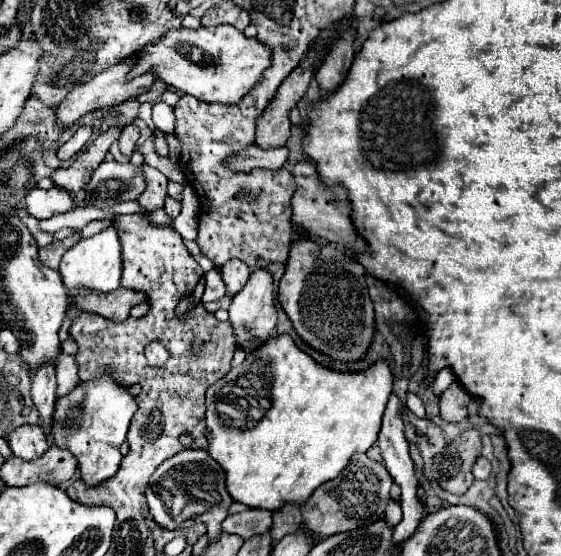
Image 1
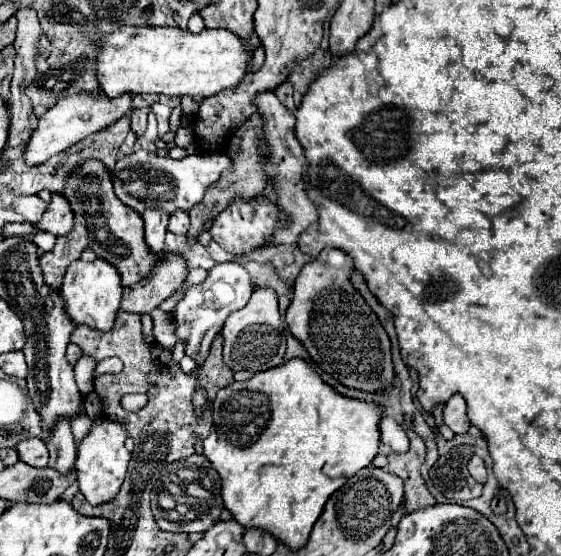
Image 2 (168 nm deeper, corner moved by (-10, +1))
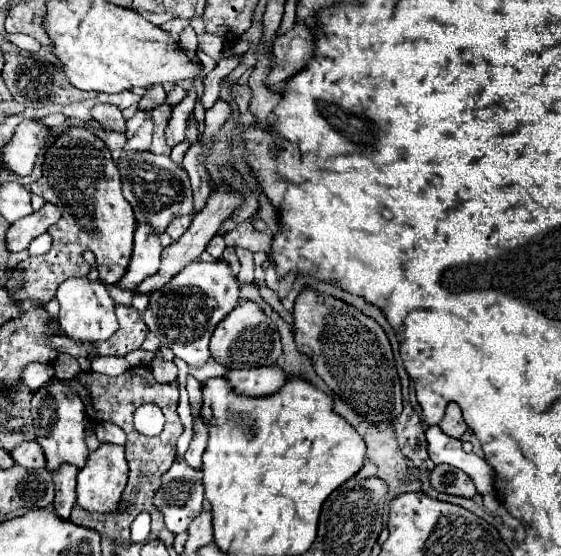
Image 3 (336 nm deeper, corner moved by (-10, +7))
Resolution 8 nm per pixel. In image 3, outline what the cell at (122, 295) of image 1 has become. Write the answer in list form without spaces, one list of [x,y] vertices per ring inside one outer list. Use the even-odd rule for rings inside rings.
[[[215,189],[215,191],[211,193],[207,205],[203,207],[203,211],[199,211],[199,213],[193,217],[191,227],[181,235],[181,239],[175,241],[175,243],[171,243],[169,247],[163,249],[159,271],[157,271],[155,275],[147,277],[147,279],[141,283],[141,285],[137,287],[137,293],[147,295],[147,293],[151,293],[151,291],[163,287],[165,283],[169,283],[169,279],[171,279],[177,271],[181,271],[183,267],[187,267],[187,263],[195,261],[195,259],[205,251],[205,247],[209,245],[211,237],[217,233],[217,229],[221,227],[221,223],[223,223],[223,221],[225,221],[225,219],[239,207],[239,203],[241,203],[241,197],[239,197],[237,193],[233,193],[233,191],[229,191],[229,189]]]

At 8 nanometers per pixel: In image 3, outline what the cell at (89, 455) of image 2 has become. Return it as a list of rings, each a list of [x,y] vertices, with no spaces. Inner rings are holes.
[[[103,443],[97,451],[89,453],[87,465],[77,475],[77,505],[89,513],[115,513],[121,501],[121,493],[127,485],[129,465],[125,459],[125,449],[119,445]]]

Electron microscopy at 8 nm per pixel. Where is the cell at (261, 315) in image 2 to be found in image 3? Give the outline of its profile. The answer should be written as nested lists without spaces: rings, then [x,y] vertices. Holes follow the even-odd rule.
[[[243,301],[213,331],[209,351],[217,363],[221,363],[225,367],[233,367],[233,369],[275,365],[281,355],[281,337],[279,337],[275,323],[271,323],[271,319],[261,311],[261,307],[257,303]]]

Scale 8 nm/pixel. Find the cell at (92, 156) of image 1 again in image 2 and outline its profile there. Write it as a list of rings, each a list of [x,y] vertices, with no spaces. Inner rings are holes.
[[[53,193],[51,205],[43,215],[43,219],[37,223],[37,227],[43,231],[51,231],[53,235],[67,235],[73,229],[73,225],[75,225],[75,215],[71,203],[61,193]]]

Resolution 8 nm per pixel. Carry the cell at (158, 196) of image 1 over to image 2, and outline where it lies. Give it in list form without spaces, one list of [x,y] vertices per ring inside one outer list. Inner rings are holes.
[[[147,209],[147,213],[143,213],[145,219],[145,241],[151,247],[153,253],[161,253],[163,241],[165,241],[165,233],[167,233],[167,221],[169,215],[163,213],[161,209]]]

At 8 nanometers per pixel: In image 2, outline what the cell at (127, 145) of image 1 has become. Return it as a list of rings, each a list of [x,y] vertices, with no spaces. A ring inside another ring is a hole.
[[[145,107],[145,109],[133,109],[131,115],[129,115],[129,119],[131,119],[131,131],[137,137],[141,137],[145,133],[145,129],[147,129],[147,113],[149,113],[149,107]]]

